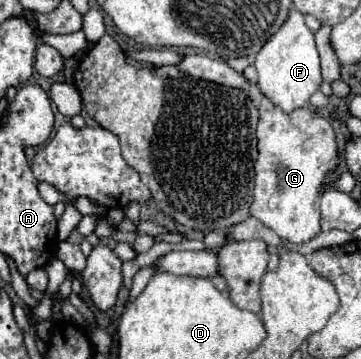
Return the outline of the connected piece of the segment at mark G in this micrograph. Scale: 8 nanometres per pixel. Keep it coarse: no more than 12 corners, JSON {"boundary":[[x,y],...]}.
{"boundary":[[260,101],[250,215],[302,245],[320,233],[332,125]]}

